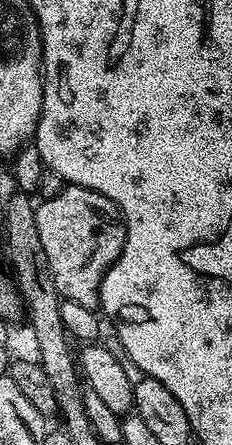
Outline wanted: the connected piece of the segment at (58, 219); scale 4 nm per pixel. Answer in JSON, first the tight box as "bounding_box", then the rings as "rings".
{"bounding_box":[36,184,125,308],"rings":[[[71,184],[65,185],[58,196],[45,198],[36,206],[38,236],[61,299],[89,308],[97,305],[104,273],[120,257],[124,247],[125,229],[108,215],[115,215],[117,210],[109,198],[96,190]]]}

